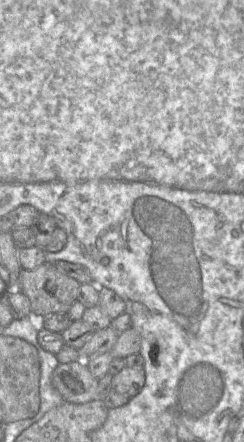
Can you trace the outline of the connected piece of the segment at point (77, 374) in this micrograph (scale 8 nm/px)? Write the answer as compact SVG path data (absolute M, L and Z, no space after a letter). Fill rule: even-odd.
M83 359L59 363L52 375L52 385L65 401L71 403L99 399L99 379L92 375Z

